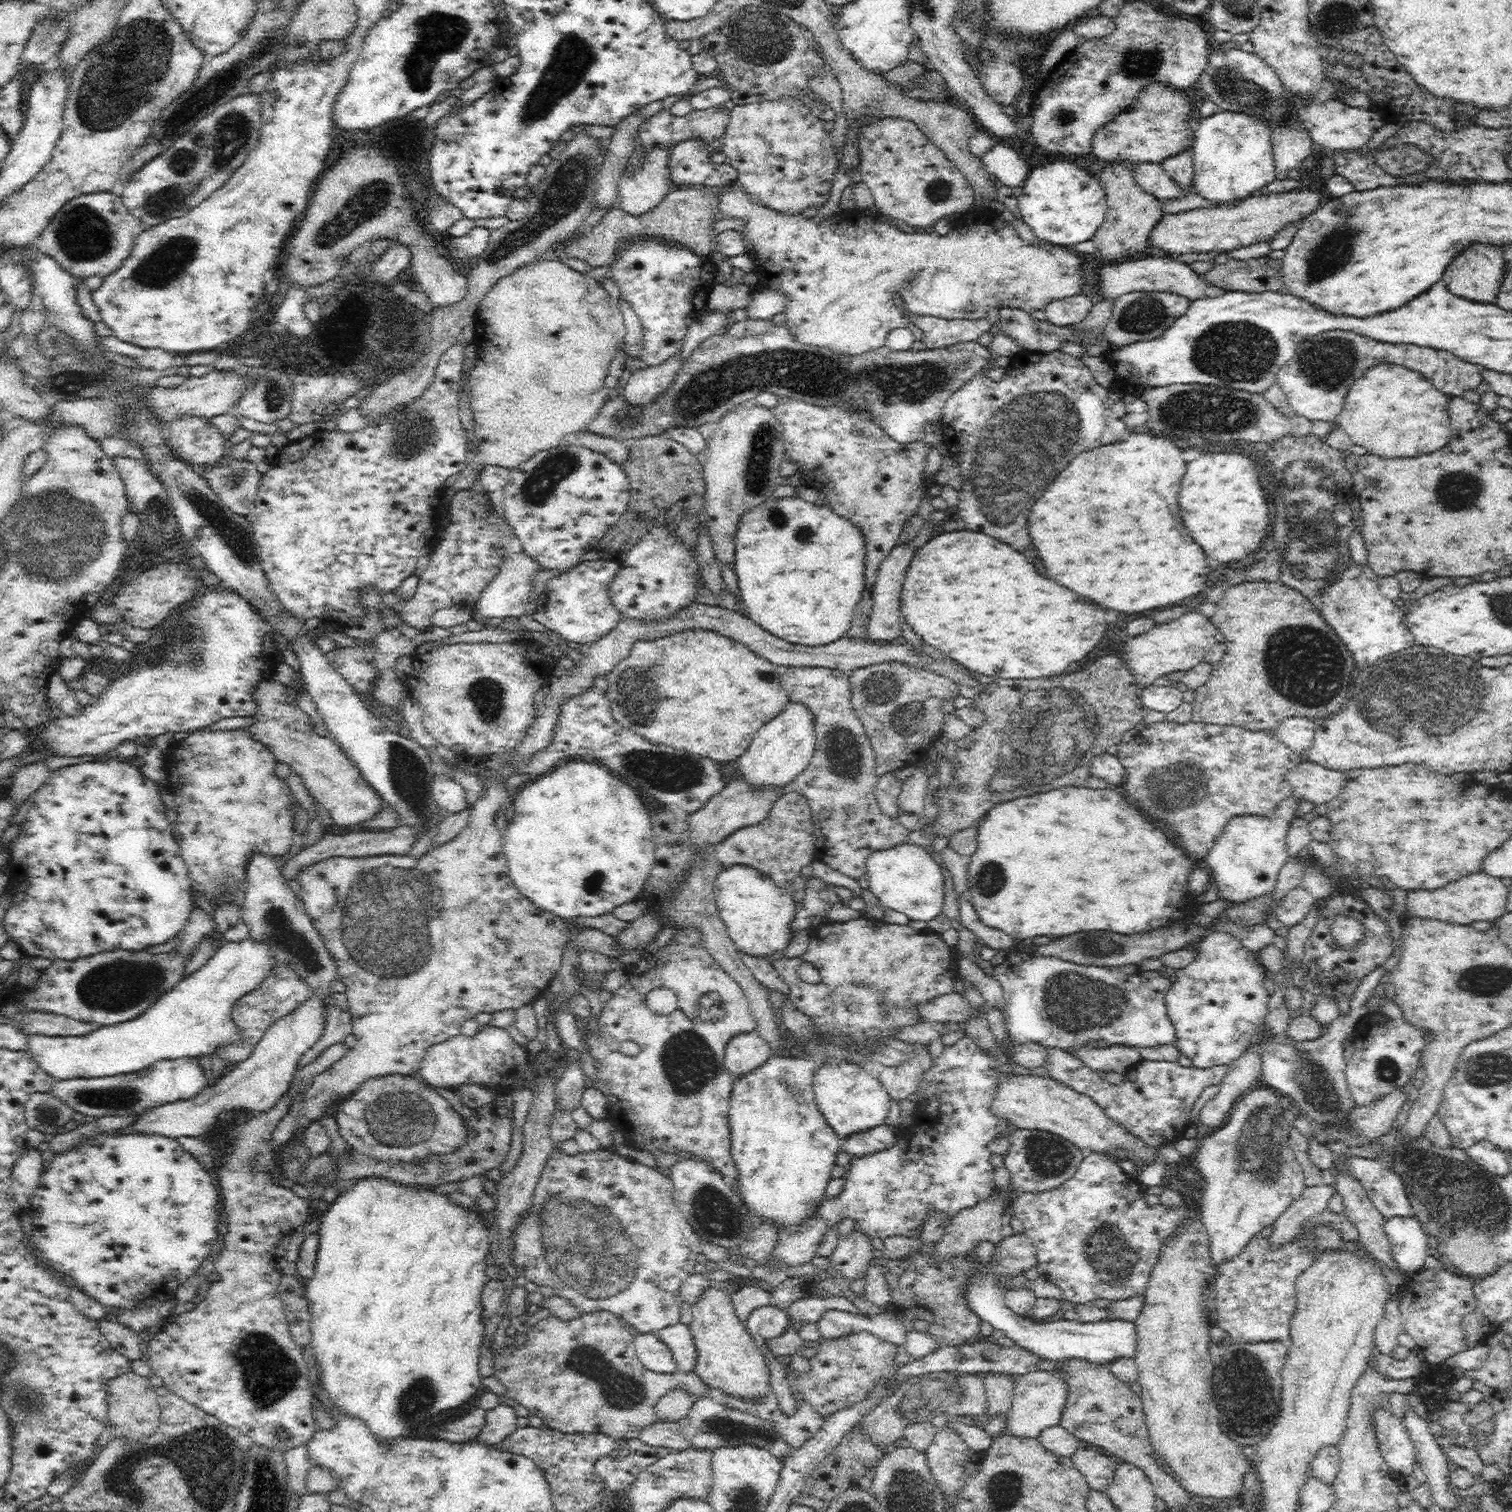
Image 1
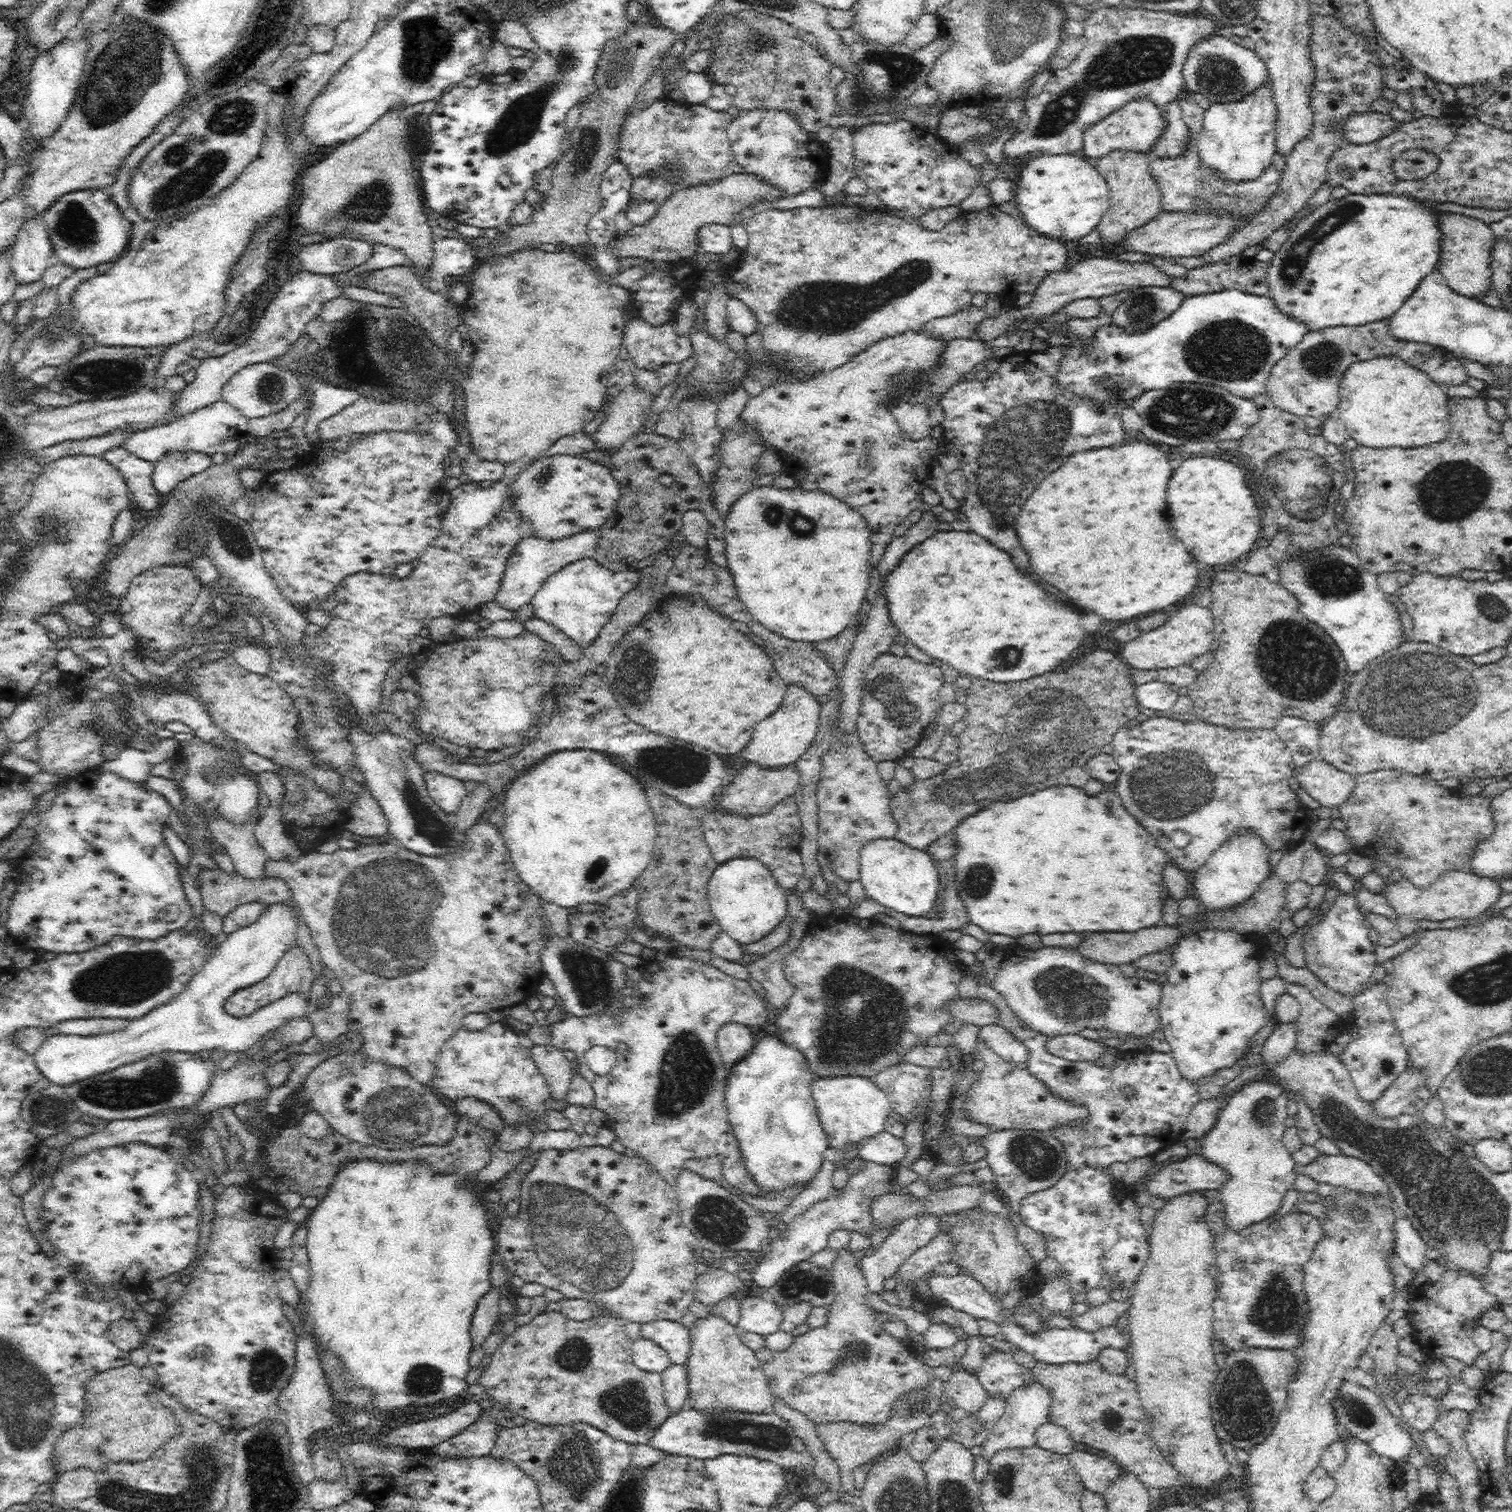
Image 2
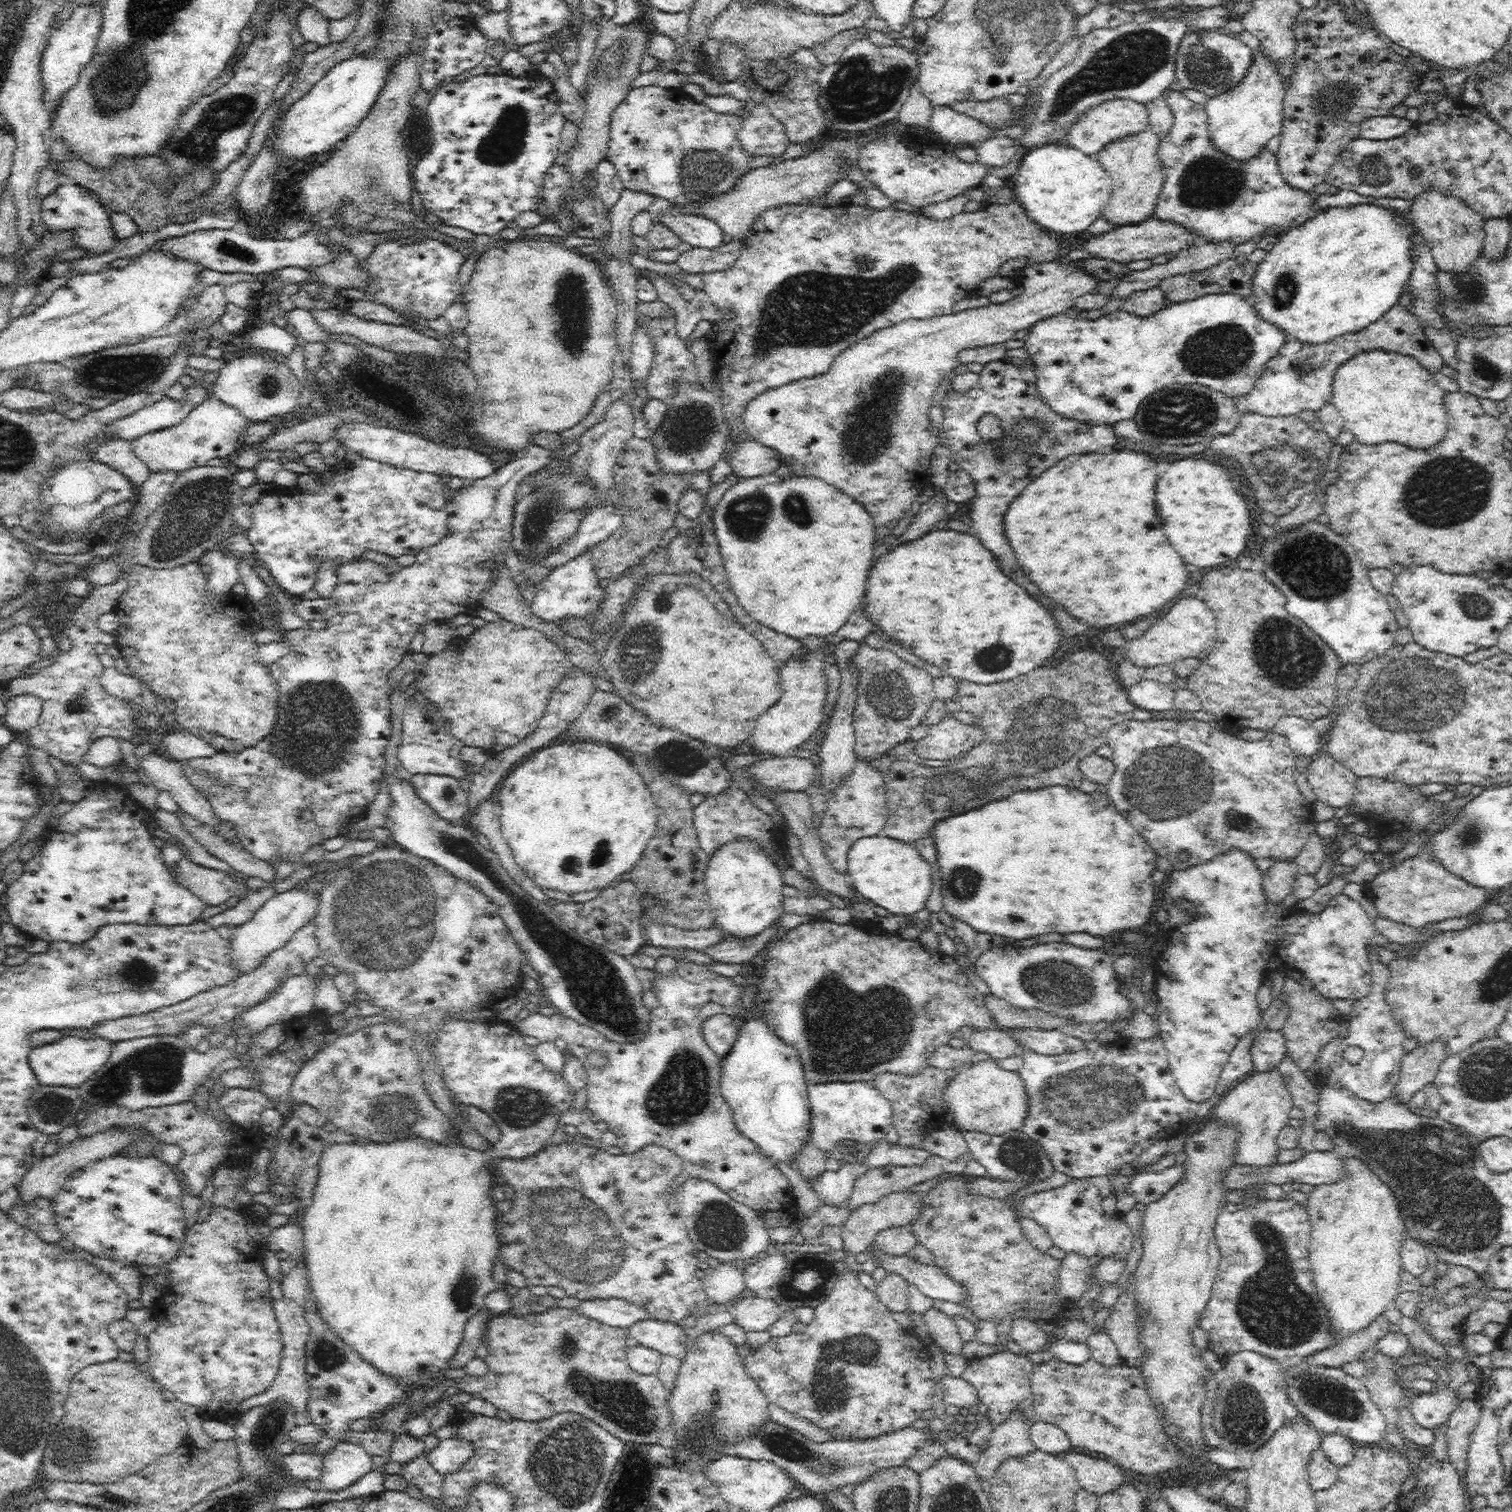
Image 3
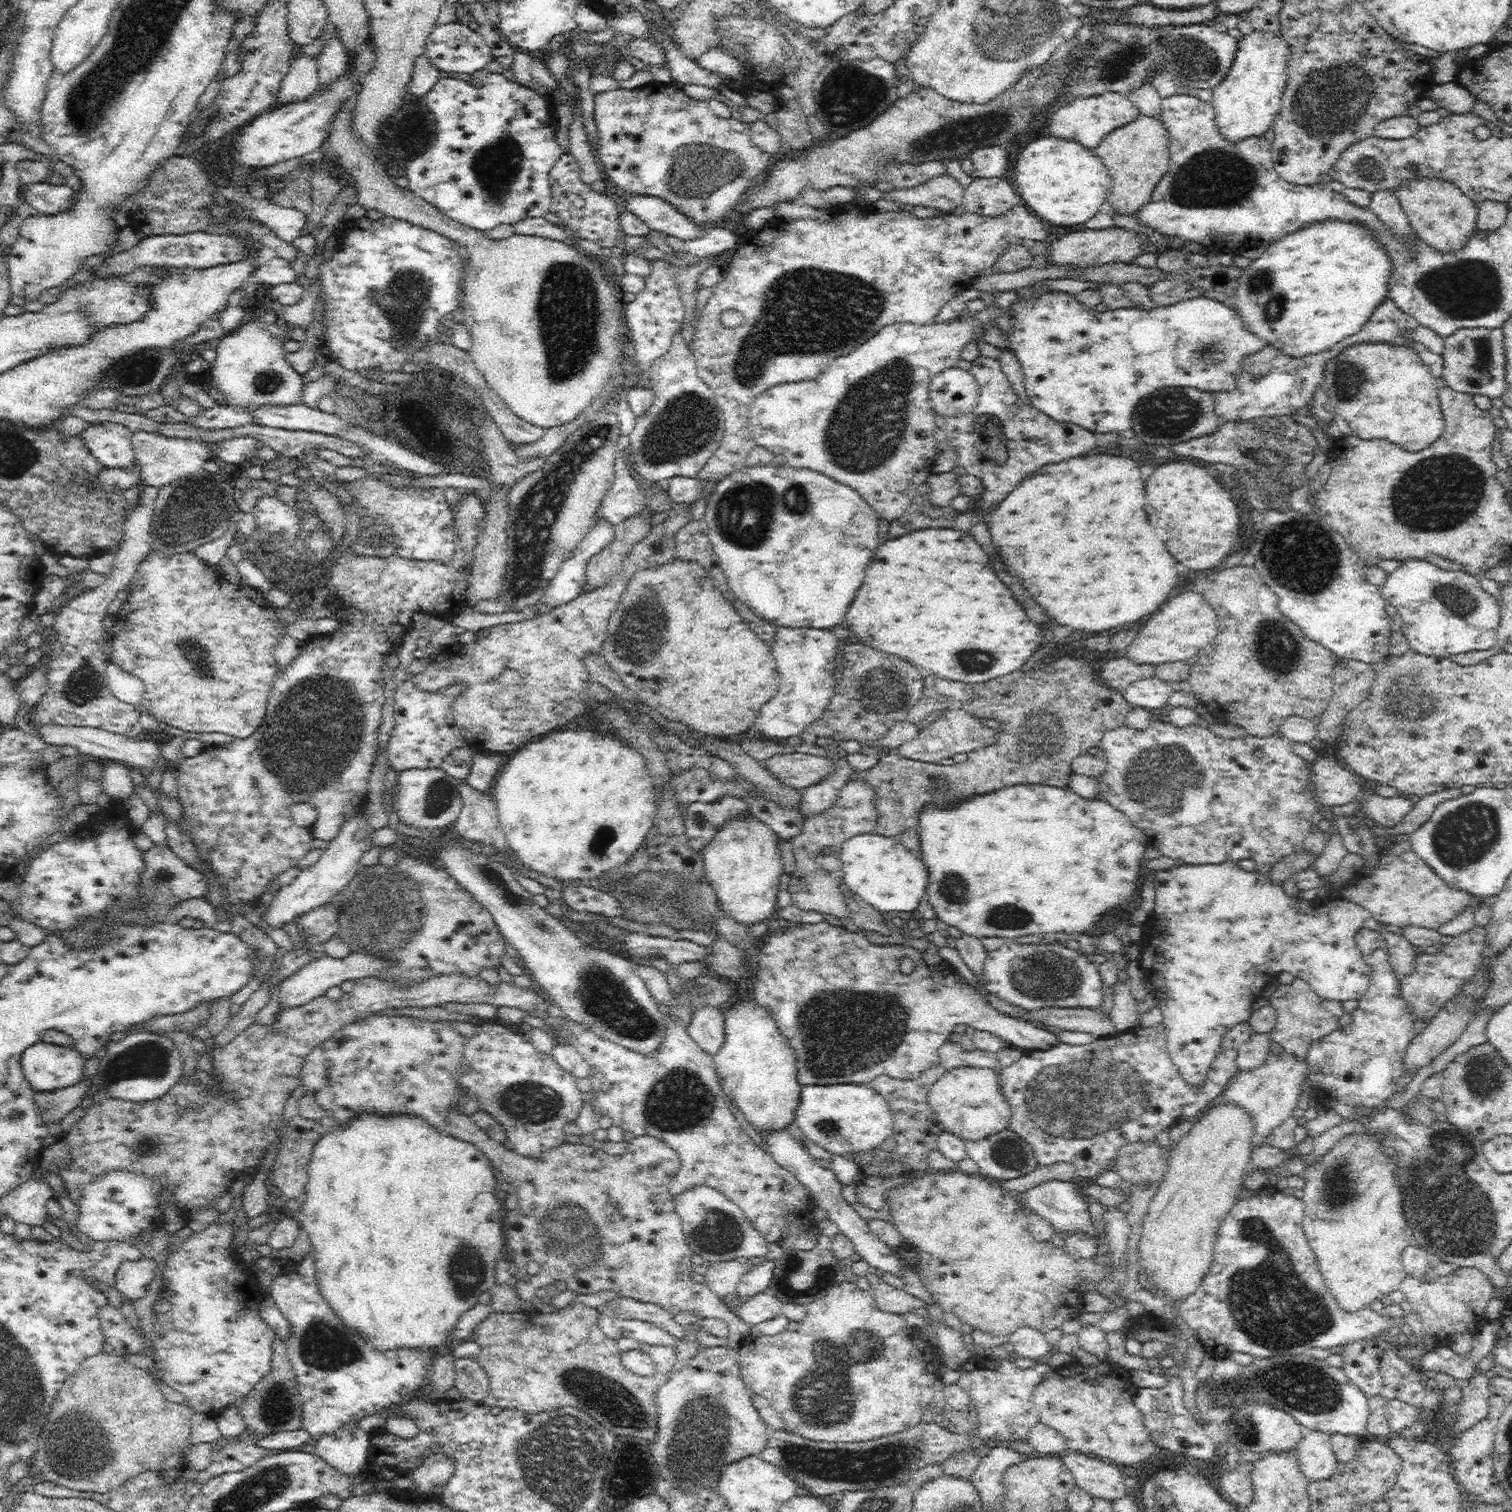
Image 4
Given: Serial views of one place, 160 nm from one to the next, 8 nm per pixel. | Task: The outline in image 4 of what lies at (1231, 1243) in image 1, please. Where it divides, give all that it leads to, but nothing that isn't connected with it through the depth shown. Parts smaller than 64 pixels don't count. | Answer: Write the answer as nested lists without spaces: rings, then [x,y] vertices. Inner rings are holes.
[[[1270,1049],[1260,1066],[1254,1069],[1238,1071],[1224,1089],[1224,1099],[1239,1102],[1254,1118],[1256,1123],[1255,1145],[1264,1143],[1262,1138],[1270,1134],[1276,1126],[1288,1119],[1297,1107],[1298,1098],[1302,1094],[1302,1084],[1307,1077],[1309,1062],[1292,1052],[1283,1051],[1276,1054]]]

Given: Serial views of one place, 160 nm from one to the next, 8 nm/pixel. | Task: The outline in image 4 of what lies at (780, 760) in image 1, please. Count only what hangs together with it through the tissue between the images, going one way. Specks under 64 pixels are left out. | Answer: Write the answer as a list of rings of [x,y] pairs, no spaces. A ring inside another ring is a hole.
[[[774,625],[770,648],[780,678],[776,694],[760,708],[758,728],[764,738],[783,741],[790,736],[800,735],[828,708],[837,684],[834,670],[840,667],[840,640],[831,628]]]

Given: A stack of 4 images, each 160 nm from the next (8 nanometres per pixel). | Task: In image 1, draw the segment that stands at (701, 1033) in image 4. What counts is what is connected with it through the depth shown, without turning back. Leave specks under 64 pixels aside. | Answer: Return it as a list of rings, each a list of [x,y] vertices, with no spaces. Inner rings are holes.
[[[756,1028],[730,1036],[724,1046],[723,1061],[732,1076],[736,1077],[764,1062],[770,1054],[773,1054],[771,1044]]]

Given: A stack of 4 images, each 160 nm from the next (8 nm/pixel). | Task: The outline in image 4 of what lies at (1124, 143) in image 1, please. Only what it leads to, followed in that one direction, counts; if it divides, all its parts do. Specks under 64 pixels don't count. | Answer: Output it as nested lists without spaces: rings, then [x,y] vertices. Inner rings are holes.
[[[1104,90],[1098,94],[1076,96],[1068,102],[1055,104],[1050,108],[1049,134],[1062,138],[1074,138],[1080,144],[1093,150],[1114,128],[1136,118],[1139,110],[1125,93]]]

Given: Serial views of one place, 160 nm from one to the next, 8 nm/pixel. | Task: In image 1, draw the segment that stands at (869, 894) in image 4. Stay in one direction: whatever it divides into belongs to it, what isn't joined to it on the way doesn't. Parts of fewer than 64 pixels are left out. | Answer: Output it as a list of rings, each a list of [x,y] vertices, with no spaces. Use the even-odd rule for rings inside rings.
[[[908,842],[872,850],[865,863],[868,890],[878,899],[880,907],[890,908],[906,914],[910,920],[931,921],[943,908],[944,876],[942,865],[934,854],[927,853],[922,847]]]

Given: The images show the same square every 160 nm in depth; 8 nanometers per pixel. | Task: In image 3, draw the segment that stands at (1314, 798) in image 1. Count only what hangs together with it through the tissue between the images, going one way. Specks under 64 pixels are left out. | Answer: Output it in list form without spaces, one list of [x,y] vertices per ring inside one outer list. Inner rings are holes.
[[[1327,751],[1313,757],[1307,772],[1307,781],[1317,800],[1338,808],[1353,804],[1359,776]]]

